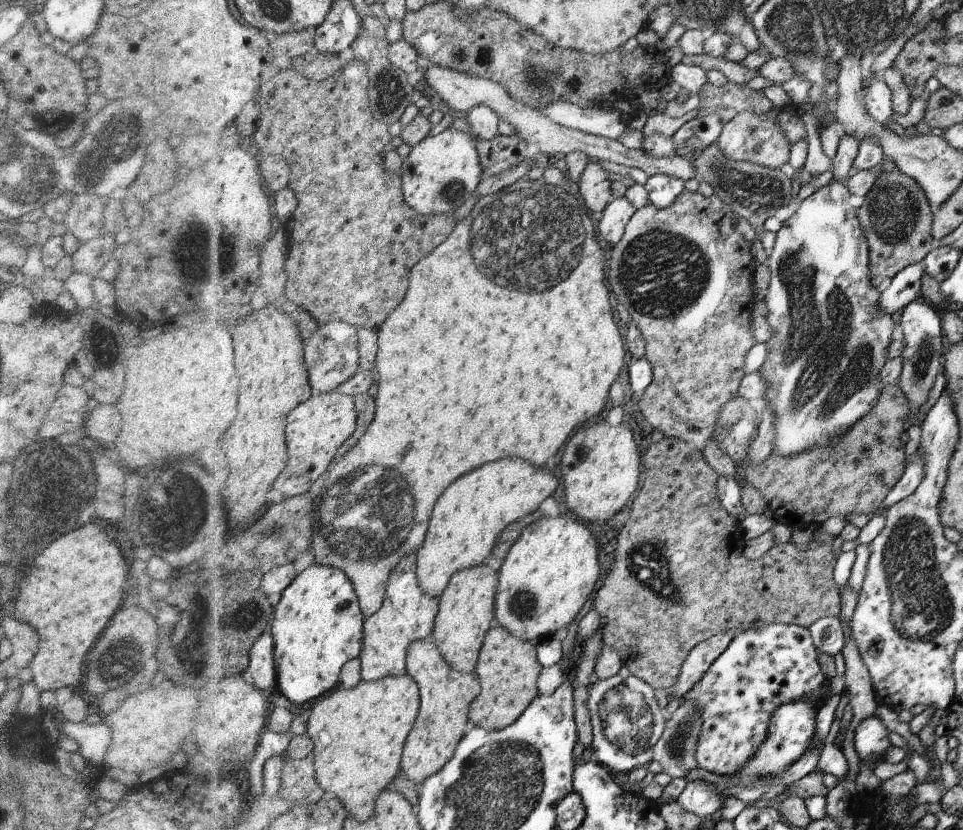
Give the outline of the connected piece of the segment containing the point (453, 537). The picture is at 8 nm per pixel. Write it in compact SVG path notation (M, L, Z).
M514 458L486 464L466 474L466 478L460 478L442 496L442 502L438 502L434 522L431 522L432 530L418 552L419 578L425 591L440 599L458 571L483 564L504 526L536 511L542 500L552 496L556 488L558 480L550 472L536 470L532 464Z

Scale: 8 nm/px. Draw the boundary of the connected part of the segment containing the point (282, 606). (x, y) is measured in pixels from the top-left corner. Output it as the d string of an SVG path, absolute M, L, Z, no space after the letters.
M315 562L282 595L275 606L272 628L277 642L278 690L291 702L306 704L334 691L342 668L361 658L368 618L346 571L331 565Z

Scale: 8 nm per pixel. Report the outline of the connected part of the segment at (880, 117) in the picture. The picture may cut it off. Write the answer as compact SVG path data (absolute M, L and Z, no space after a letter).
M882 77L863 78L865 107L872 118L885 125L894 113L892 110L892 92Z

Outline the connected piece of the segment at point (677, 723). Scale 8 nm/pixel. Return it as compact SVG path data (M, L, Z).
M681 698L672 718L654 745L653 760L663 766L663 772L672 778L685 778L688 770L696 768L695 746L702 726L701 714L689 698Z

